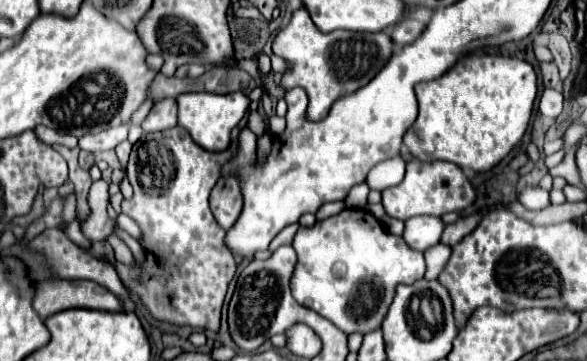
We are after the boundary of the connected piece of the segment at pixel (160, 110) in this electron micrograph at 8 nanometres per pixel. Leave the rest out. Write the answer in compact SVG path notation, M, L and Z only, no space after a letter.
M162 99L160 103L154 103L148 117L142 121L142 129L146 133L152 131L166 131L178 125L178 109L176 99Z

